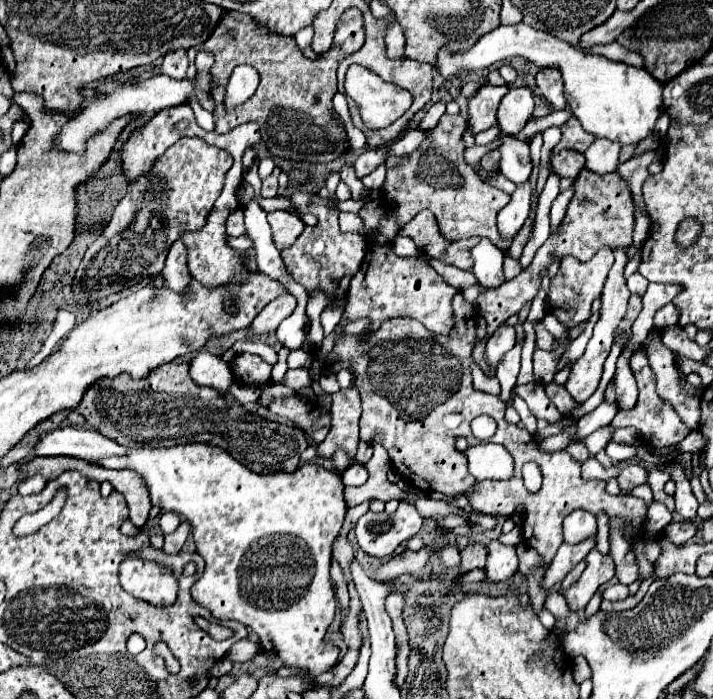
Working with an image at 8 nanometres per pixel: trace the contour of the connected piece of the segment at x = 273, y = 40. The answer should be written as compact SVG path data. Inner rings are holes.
M229 10L217 22L213 34L203 42L203 48L213 52L215 64L211 68L213 76L213 100L215 100L215 132L229 132L239 124L257 122L261 136L269 152L277 158L297 162L297 164L325 164L343 154L345 130L331 120L331 98L337 92L337 66L351 52L361 48L363 42L363 20L359 10L347 10L337 26L333 46L319 60L309 60L297 48L295 38L265 34L257 30L249 18ZM249 64L261 76L261 86L257 92L231 114L223 110L225 84L235 66Z

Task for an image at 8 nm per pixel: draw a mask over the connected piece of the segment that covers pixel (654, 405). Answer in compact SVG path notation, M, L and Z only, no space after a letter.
M643 346L637 348L637 352L633 354L633 374L637 378L637 386L639 386L639 400L637 404L631 408L631 410L619 410L613 418L613 426L633 426L639 430L641 438L645 444L651 444L654 448L661 448L669 446L669 444L677 444L681 442L691 430L681 422L679 414L667 404L663 402L657 394L655 394L655 378L653 378L653 372L649 368L649 362L645 358L645 350Z

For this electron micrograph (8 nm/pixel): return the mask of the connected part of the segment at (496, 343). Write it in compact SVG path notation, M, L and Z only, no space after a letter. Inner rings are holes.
M507 326L507 328L497 328L495 334L487 340L485 346L485 362L491 370L497 370L501 358L515 346L515 328Z

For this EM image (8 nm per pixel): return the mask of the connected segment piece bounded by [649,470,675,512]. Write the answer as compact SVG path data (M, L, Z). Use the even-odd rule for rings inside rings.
M651 470L649 472L649 484L651 484L651 488L653 488L653 496L655 496L655 500L657 502L663 502L665 506L667 506L667 510L675 510L675 502L673 502L673 496L667 496L665 494L665 490L663 490L663 486L665 486L665 482L669 480L671 476L667 474L667 472L663 472L663 470Z

